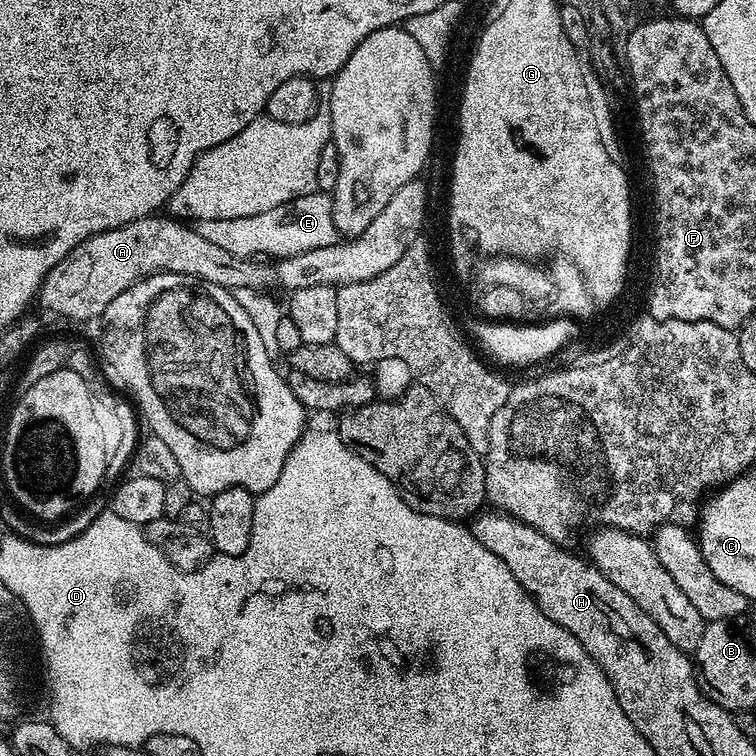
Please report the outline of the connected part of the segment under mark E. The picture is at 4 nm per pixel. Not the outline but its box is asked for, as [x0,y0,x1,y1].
[195,190,338,258]

